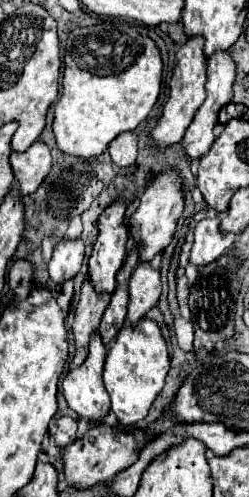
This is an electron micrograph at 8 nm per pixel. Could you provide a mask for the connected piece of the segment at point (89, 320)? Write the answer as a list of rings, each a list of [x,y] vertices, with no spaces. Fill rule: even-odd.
[[[89,280],[83,282],[81,298],[79,298],[77,312],[75,312],[75,322],[71,326],[73,340],[75,340],[75,356],[71,360],[71,368],[77,368],[85,362],[89,336],[97,330],[97,326],[103,318],[103,312],[109,304],[109,298],[111,298],[109,294],[97,294]]]

